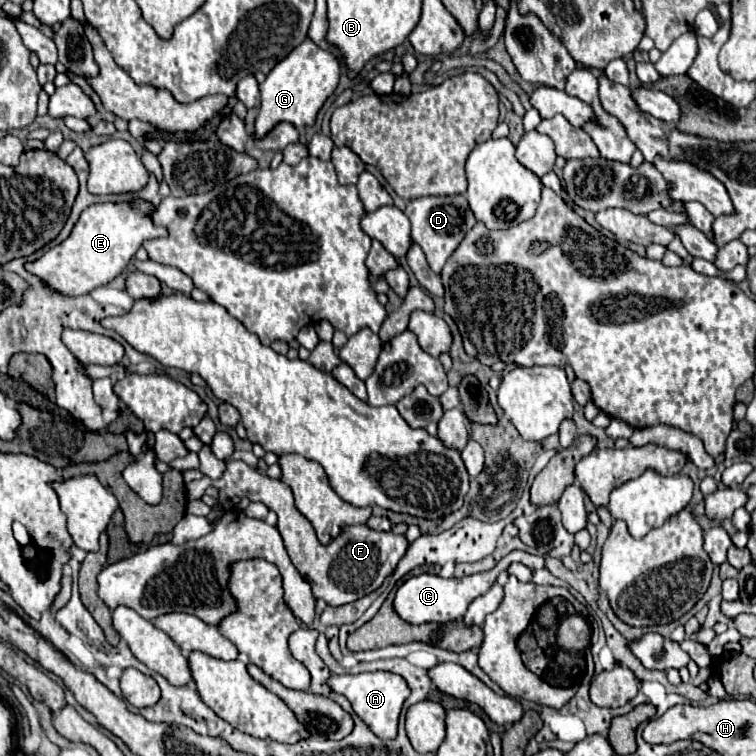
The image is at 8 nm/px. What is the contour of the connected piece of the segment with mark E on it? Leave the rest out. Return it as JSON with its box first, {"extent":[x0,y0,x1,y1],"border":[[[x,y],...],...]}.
{"extent":[25,201,167,297],"border":[[[135,201],[135,205],[121,203],[97,203],[85,209],[79,221],[73,225],[69,237],[45,251],[39,259],[25,263],[25,269],[39,277],[49,289],[59,295],[79,297],[89,293],[91,289],[109,283],[115,279],[131,261],[135,251],[141,247],[145,239],[165,237],[167,229],[155,227],[149,219],[149,211],[153,209],[151,203]]]}

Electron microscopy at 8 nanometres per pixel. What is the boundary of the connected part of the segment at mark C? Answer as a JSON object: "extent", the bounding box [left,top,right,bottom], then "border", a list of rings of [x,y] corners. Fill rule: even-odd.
{"extent":[393,550,543,625],"border":[[[514,550],[503,557],[498,564],[488,570],[481,573],[467,575],[467,577],[461,577],[461,579],[443,579],[439,575],[431,575],[431,573],[421,573],[421,575],[415,575],[415,577],[409,577],[395,593],[395,601],[393,601],[393,607],[397,611],[397,615],[401,619],[405,619],[407,623],[413,623],[413,625],[421,625],[421,623],[429,623],[429,621],[435,621],[435,623],[447,623],[447,621],[455,621],[455,619],[461,619],[463,613],[467,611],[469,603],[483,595],[497,579],[497,575],[501,571],[505,571],[509,567],[509,563],[513,561],[521,561],[523,565],[527,565],[529,569],[543,569],[543,557],[539,555],[531,555],[527,551]]]}

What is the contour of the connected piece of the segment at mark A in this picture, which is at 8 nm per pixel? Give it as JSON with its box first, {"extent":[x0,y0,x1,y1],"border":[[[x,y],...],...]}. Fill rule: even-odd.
{"extent":[327,671,409,739],"border":[[[385,671],[375,673],[359,673],[359,675],[331,675],[327,679],[327,685],[349,699],[353,711],[363,719],[363,723],[381,739],[393,739],[397,735],[397,721],[401,713],[403,701],[409,697],[407,683],[395,675]]]}

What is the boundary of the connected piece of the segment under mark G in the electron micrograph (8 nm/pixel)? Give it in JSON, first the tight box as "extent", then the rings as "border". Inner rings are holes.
{"extent":[253,39,339,139],"border":[[[305,39],[299,47],[295,47],[283,61],[279,61],[265,81],[259,85],[261,89],[261,109],[255,119],[253,139],[263,139],[275,125],[287,121],[297,127],[311,127],[317,119],[319,109],[325,99],[335,91],[339,81],[339,61],[333,53],[317,47],[311,39]]]}

